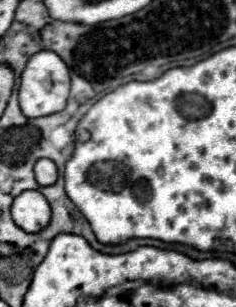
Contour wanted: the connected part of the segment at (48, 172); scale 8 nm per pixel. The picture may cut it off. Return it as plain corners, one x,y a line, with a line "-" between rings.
39,159
35,163
35,179
39,185
47,187
47,185
53,185
57,181
57,165
51,161
51,159

